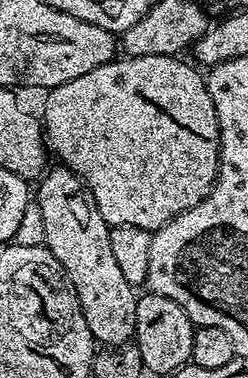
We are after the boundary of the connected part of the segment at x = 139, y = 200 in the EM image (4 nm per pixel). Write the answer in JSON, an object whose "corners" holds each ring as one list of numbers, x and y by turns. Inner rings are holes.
{"corners":[[143,55,142,57,122,56,95,67,95,71,87,71,87,75,79,75,79,79,71,79,59,87,48,90,45,97,45,117,43,116,43,132,47,138,50,150,57,152,57,157,62,166,70,169,80,177,82,183,88,187,89,193,95,199,95,207,99,207,99,215,112,227,126,225,127,227,143,227,150,231,162,229,167,222,175,219,183,211,195,207,211,191,217,178,217,165,221,140,219,139,219,119,215,115,215,103,211,103,209,86,206,78,196,73,188,60,180,56,168,57,167,55]]}

